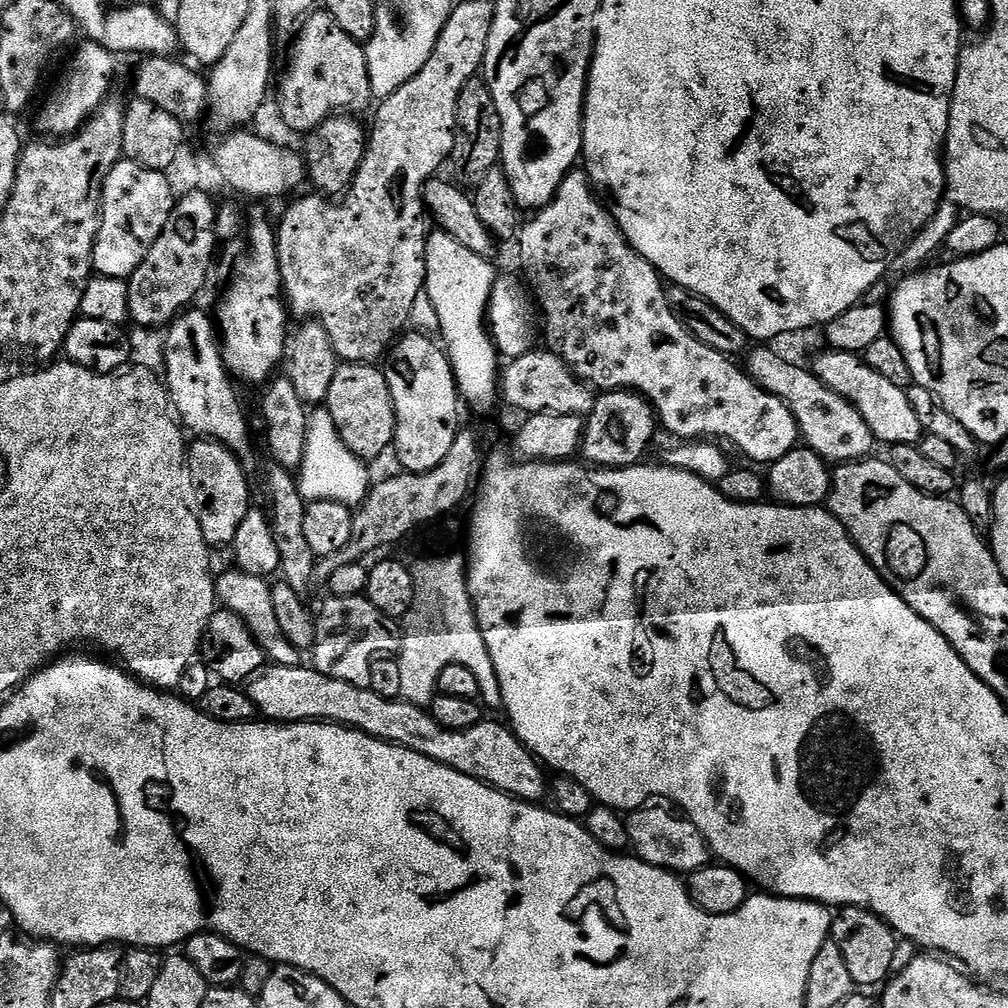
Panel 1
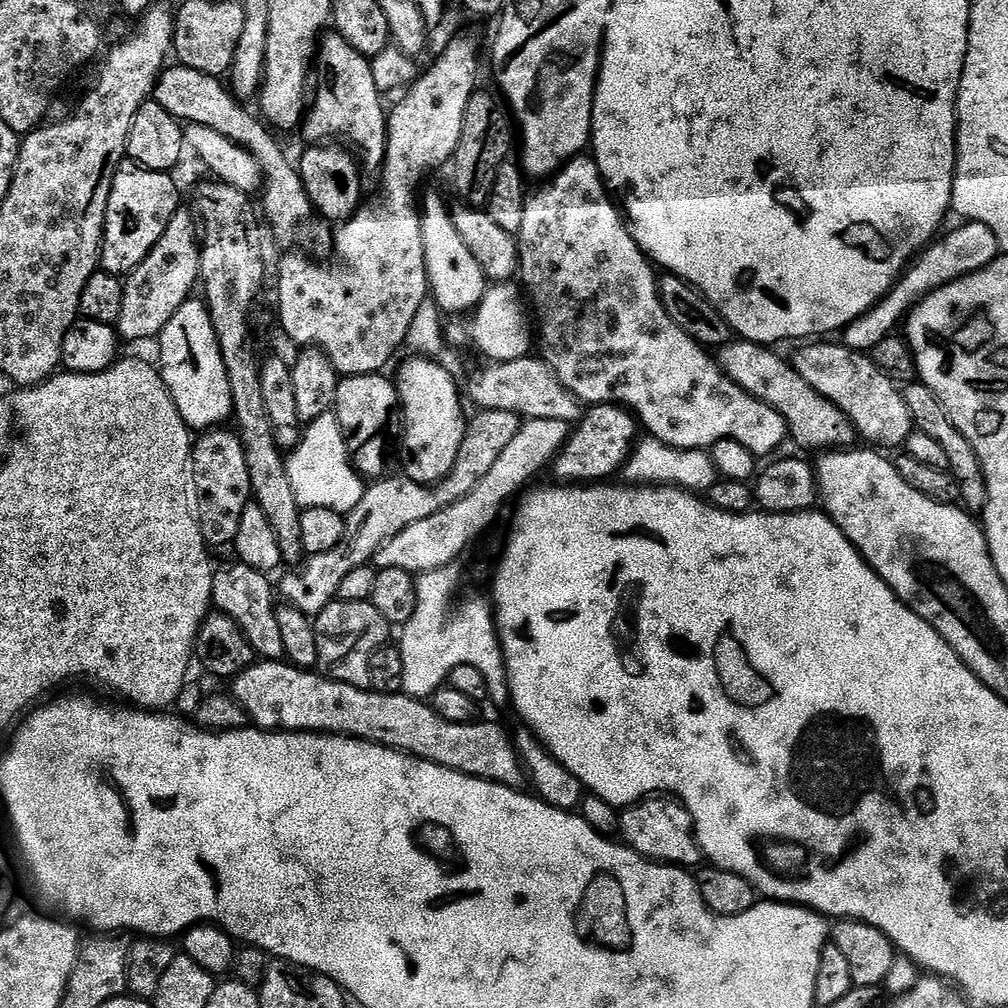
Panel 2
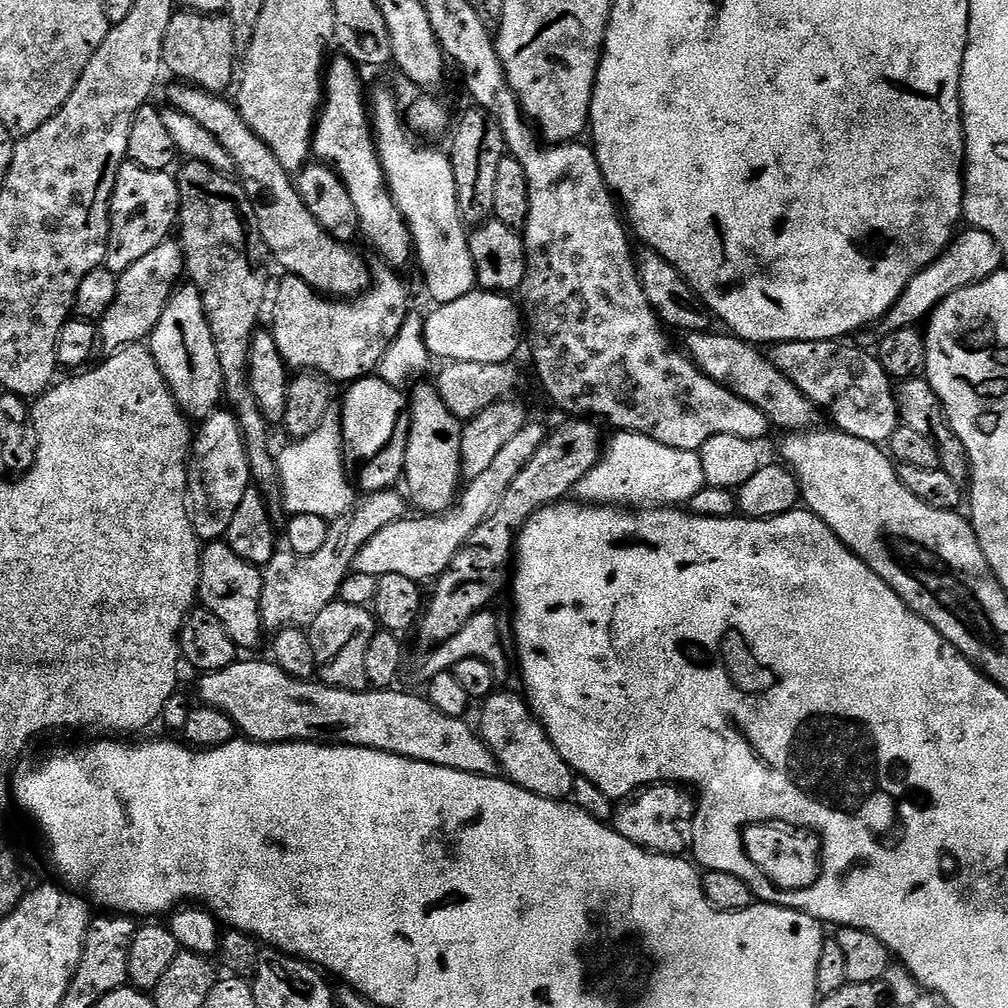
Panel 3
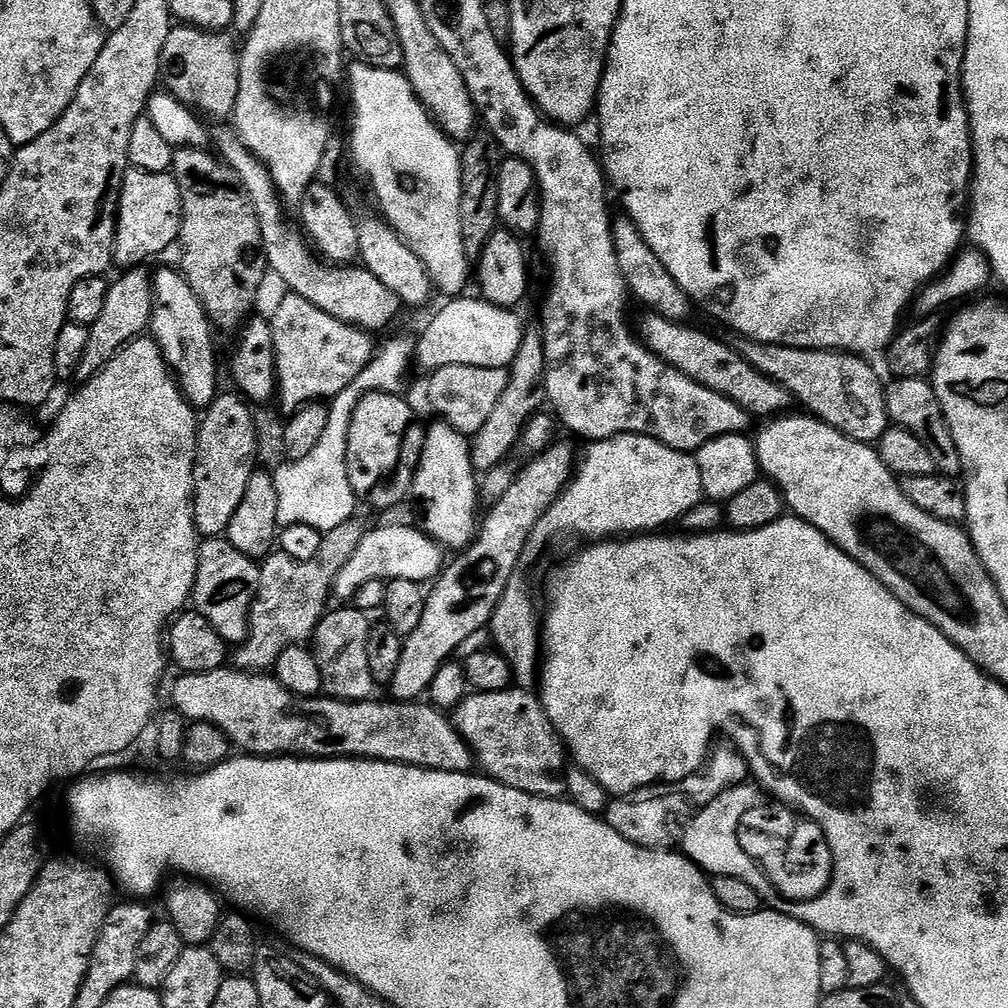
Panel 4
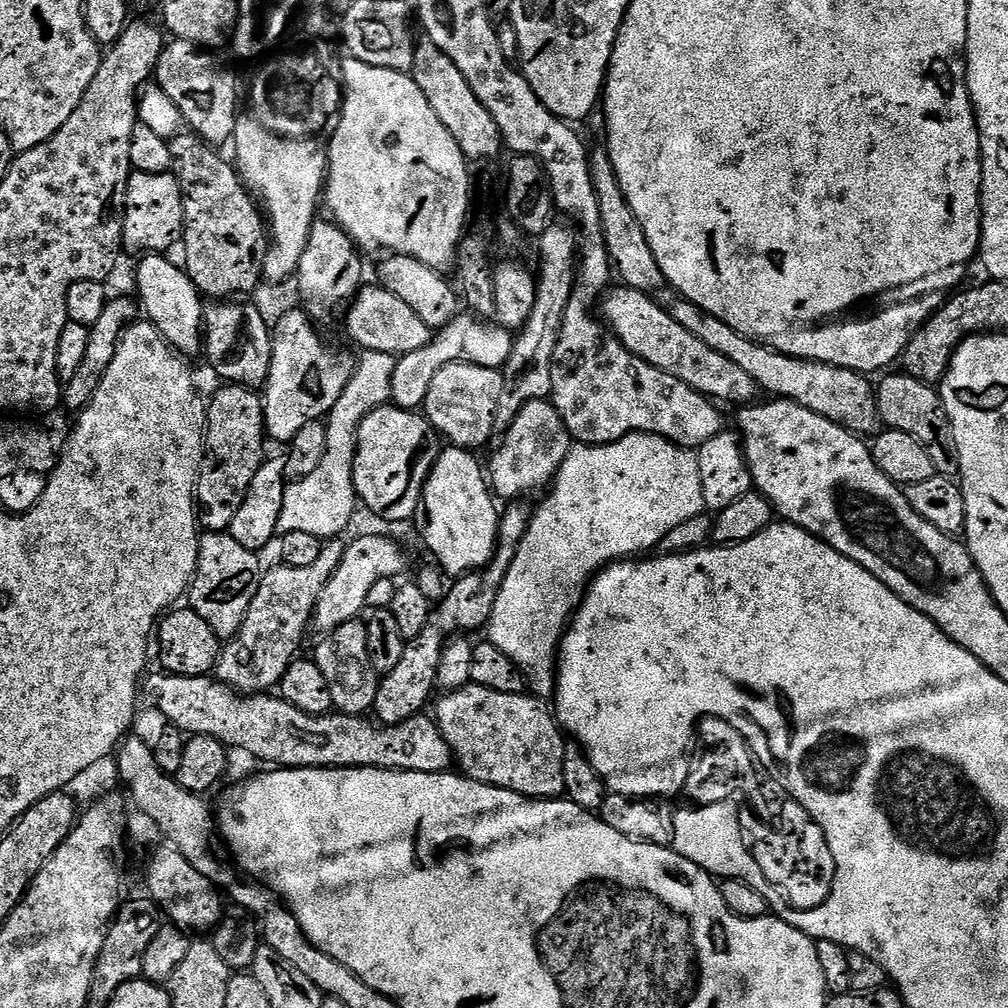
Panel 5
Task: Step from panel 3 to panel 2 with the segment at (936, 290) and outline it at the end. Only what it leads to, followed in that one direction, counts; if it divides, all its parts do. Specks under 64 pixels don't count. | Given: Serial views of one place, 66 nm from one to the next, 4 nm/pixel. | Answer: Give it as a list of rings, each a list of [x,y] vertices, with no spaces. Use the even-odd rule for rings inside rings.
[[[973,220],[961,223],[961,225],[961,228],[956,228],[953,232],[945,231],[939,239],[929,244],[923,252],[917,255],[907,271],[897,280],[891,292],[880,300],[876,307],[871,308],[843,329],[842,343],[845,348],[865,354],[871,353],[872,348],[878,346],[878,342],[882,342],[882,338],[893,335],[899,329],[896,328],[899,324],[901,327],[908,313],[928,293],[946,286],[952,280],[962,278],[966,274],[974,274],[990,266],[990,262],[1001,255],[1000,246],[994,238],[994,230],[990,230],[990,226]]]

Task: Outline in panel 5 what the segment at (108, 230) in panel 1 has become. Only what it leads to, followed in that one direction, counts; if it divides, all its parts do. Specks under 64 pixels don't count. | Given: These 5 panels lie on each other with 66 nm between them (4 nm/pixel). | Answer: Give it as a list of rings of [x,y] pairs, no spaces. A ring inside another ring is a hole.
[[[133,171],[128,178],[122,213],[122,244],[139,254],[164,254],[183,234],[183,200],[179,182],[171,171],[150,174]]]

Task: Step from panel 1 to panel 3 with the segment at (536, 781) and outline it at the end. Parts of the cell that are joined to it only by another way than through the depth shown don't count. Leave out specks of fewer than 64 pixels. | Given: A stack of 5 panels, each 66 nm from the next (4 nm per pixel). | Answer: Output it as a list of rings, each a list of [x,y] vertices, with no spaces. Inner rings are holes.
[[[241,659],[235,664],[231,664],[226,670],[221,672],[210,672],[199,677],[200,679],[200,696],[205,705],[209,708],[217,708],[222,714],[226,714],[236,723],[237,729],[247,739],[256,741],[257,744],[286,744],[289,742],[315,742],[317,744],[327,744],[329,746],[343,746],[345,748],[372,748],[378,752],[389,752],[395,756],[404,756],[407,760],[421,760],[427,764],[434,766],[442,766],[450,770],[458,770],[466,774],[474,774],[475,776],[496,776],[498,765],[496,756],[492,753],[488,743],[485,742],[483,736],[475,727],[472,728],[467,724],[467,719],[459,716],[447,716],[442,714],[442,710],[438,710],[423,695],[411,696],[408,692],[400,692],[401,690],[369,690],[366,692],[351,692],[350,690],[342,690],[341,688],[331,688],[329,684],[321,684],[319,682],[309,682],[307,680],[296,680],[290,674],[286,674],[274,662],[268,664],[264,660],[244,660]]]

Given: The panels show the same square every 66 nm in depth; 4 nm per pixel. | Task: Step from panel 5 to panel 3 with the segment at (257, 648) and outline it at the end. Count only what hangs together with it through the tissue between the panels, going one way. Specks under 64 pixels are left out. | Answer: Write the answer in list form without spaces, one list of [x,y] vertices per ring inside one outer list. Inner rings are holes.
[[[399,491],[373,492],[365,495],[352,508],[346,522],[340,528],[340,533],[330,534],[326,538],[326,546],[318,550],[318,554],[310,556],[295,556],[291,550],[277,551],[275,558],[263,565],[262,602],[260,617],[264,620],[265,629],[283,630],[286,628],[307,629],[326,606],[337,603],[340,587],[344,579],[353,571],[356,555],[386,526],[405,519],[405,497],[399,496]]]

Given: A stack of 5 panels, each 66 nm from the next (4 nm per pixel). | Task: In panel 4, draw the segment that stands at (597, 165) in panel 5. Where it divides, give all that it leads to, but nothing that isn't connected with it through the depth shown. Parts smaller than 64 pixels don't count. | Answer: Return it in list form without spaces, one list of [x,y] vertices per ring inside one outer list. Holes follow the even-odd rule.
[[[626,214],[617,215],[612,222],[612,237],[614,238],[614,252],[618,254],[618,264],[622,266],[622,276],[628,286],[629,293],[636,296],[648,307],[649,313],[673,320],[679,324],[691,321],[694,301],[686,295],[682,286],[674,282],[670,270],[662,266],[662,258],[650,250],[646,238],[642,238],[642,230],[638,230],[635,222]]]

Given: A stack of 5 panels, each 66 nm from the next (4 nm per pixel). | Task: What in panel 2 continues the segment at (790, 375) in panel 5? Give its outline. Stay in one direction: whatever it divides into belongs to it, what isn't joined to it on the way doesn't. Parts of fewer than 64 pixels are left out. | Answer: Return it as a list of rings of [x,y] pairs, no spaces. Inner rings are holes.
[[[812,342],[797,347],[800,349],[796,357],[790,360],[794,370],[798,370],[798,374],[802,374],[802,378],[806,378],[806,382],[810,382],[810,386],[822,394],[822,398],[830,398],[830,402],[834,402],[834,406],[838,406],[838,410],[850,418],[861,441],[869,440],[864,442],[880,450],[899,449],[914,431],[903,391],[890,378],[886,378],[882,370],[878,370],[871,355],[845,348],[840,342],[824,343],[828,342]]]

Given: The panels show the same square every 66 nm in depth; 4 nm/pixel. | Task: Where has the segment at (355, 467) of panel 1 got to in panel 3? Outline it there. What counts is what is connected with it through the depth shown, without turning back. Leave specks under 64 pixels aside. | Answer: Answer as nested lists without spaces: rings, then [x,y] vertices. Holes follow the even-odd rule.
[[[335,413],[326,414],[325,421],[310,437],[289,445],[284,453],[277,455],[285,511],[298,516],[312,514],[329,522],[345,517],[355,505],[356,490],[344,463],[343,425]]]

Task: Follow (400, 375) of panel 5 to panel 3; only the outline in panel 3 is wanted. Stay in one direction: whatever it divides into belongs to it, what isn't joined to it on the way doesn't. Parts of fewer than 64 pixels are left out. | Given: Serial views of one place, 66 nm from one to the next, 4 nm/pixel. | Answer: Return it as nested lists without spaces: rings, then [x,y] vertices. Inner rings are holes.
[[[477,289],[471,292],[468,295],[464,295],[462,298],[455,299],[452,303],[446,303],[439,305],[435,310],[436,312],[432,314],[428,314],[425,317],[425,340],[427,342],[427,348],[431,355],[435,358],[440,360],[440,358],[444,359],[444,362],[451,362],[451,363],[460,363],[464,362],[482,362],[486,365],[496,365],[496,364],[507,364],[510,361],[513,361],[514,354],[520,348],[520,342],[524,340],[524,319],[523,313],[519,308],[519,305],[516,305],[511,301],[513,300],[509,295],[503,293],[496,293],[496,292],[487,292],[484,289]]]

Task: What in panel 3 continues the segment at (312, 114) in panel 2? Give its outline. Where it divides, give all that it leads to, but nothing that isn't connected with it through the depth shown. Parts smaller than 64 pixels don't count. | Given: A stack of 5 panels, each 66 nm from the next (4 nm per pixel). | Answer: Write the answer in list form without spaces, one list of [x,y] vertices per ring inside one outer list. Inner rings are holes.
[[[337,54],[331,57],[330,63],[326,68],[326,99],[323,101],[320,115],[316,122],[316,130],[312,138],[312,151],[315,159],[319,161],[321,164],[328,165],[329,168],[333,168],[333,170],[338,174],[340,178],[342,178],[342,182],[346,186],[346,190],[350,190],[350,198],[354,202],[354,210],[358,210],[358,218],[360,219],[360,231],[362,233],[363,239],[368,239],[370,243],[372,243],[372,248],[377,252],[378,255],[381,256],[383,263],[387,265],[387,267],[395,268],[397,270],[404,270],[404,267],[407,266],[408,263],[413,263],[414,260],[414,245],[412,242],[412,231],[409,230],[407,222],[404,221],[404,216],[398,210],[398,206],[392,201],[392,194],[388,190],[388,179],[384,177],[384,167],[382,166],[382,162],[380,161],[380,154],[376,151],[376,138],[374,135],[374,124],[370,119],[370,104],[364,101],[364,80],[360,77],[361,69],[357,66],[357,64],[350,59],[350,57],[345,56],[343,54]]]

